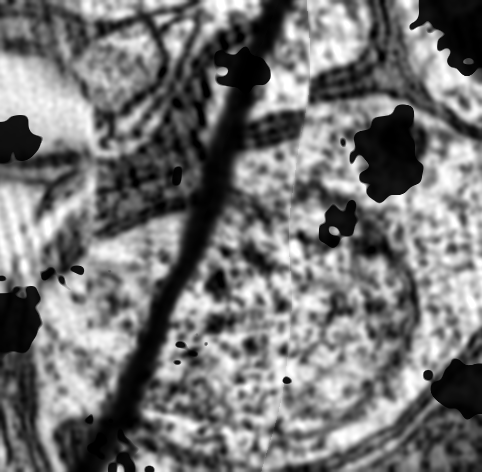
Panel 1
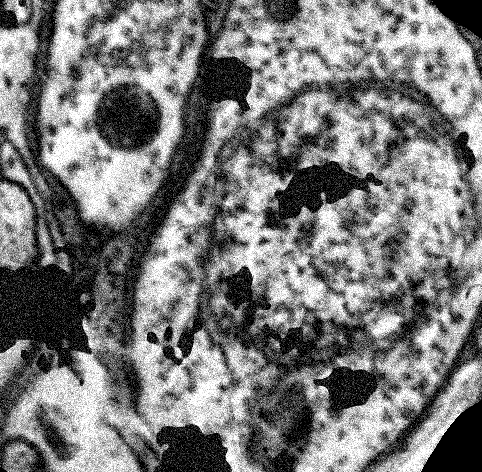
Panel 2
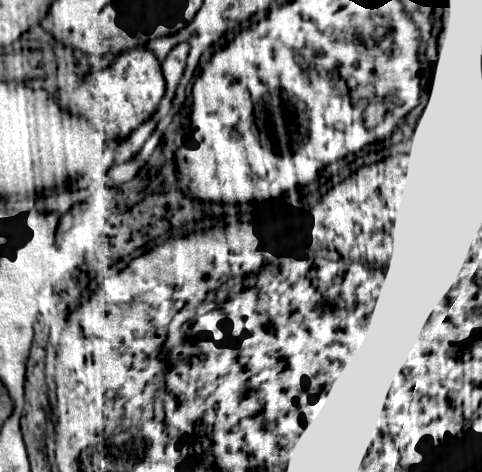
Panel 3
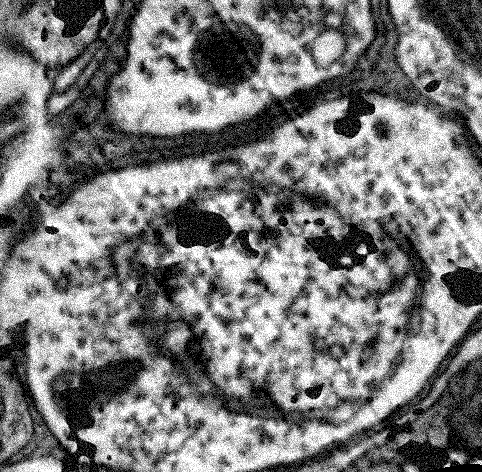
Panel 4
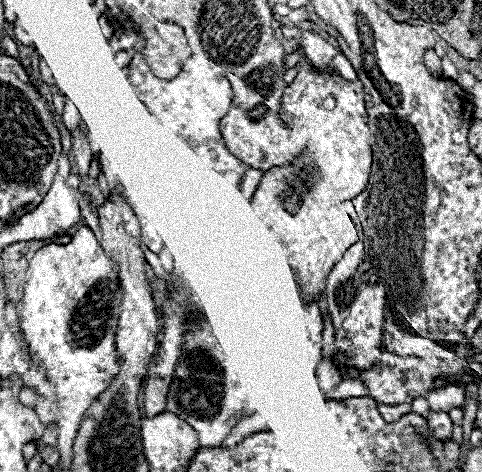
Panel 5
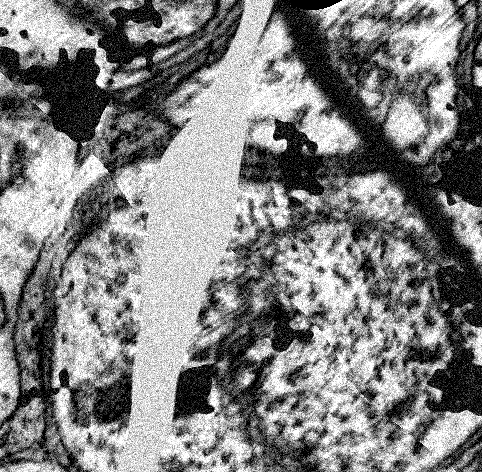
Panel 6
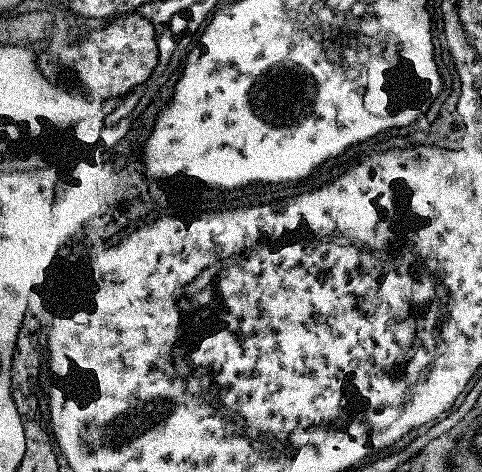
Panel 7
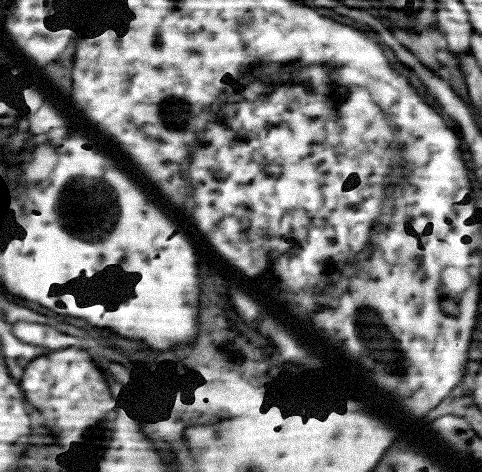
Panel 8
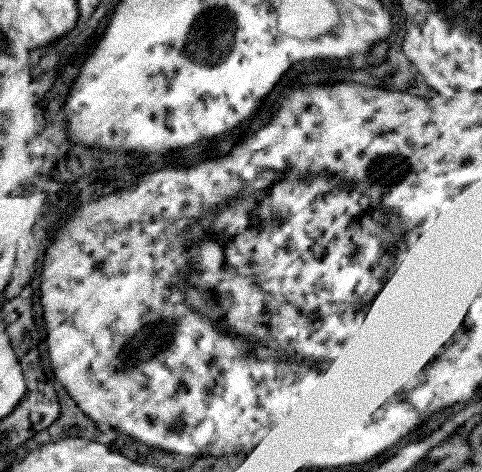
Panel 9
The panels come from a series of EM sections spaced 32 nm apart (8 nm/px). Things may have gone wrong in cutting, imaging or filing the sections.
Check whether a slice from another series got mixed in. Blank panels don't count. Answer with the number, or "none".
5

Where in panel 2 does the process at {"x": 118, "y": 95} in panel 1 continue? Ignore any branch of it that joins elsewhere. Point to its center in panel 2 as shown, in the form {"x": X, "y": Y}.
{"x": 3, "y": 233}

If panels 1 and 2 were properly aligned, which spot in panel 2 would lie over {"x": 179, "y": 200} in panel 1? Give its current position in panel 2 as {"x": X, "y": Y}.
{"x": 125, "y": 266}

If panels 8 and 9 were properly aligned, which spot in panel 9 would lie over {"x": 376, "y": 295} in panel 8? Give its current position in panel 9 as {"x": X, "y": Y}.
{"x": 182, "y": 346}

